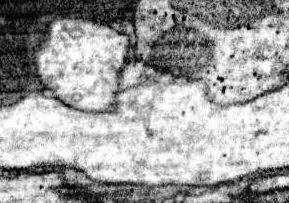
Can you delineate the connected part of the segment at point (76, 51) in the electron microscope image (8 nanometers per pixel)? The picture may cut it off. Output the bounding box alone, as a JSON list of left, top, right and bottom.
[35,17,127,111]

